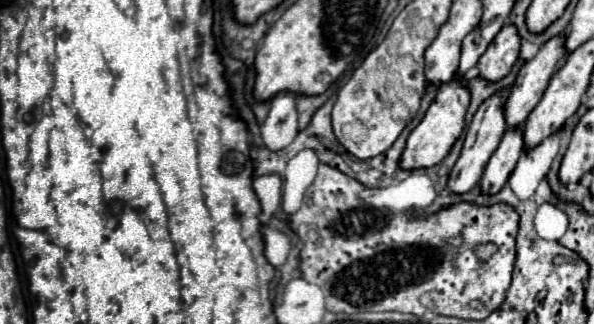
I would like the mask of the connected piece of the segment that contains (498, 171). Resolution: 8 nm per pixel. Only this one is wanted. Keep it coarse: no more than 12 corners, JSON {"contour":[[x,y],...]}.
{"contour":[[509,128],[487,162],[479,186],[495,194],[523,150],[523,128]]}

